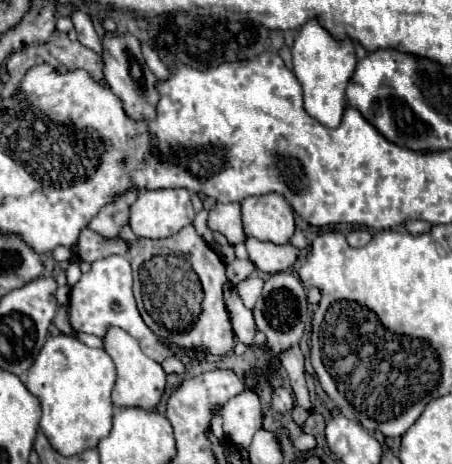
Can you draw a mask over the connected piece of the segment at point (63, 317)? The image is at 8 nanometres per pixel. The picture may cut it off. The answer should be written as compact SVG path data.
M65 306L59 308L59 312L57 312L57 316L55 316L55 326L57 326L63 334L75 334L73 328L69 326L69 320L67 320L67 308L65 308Z

